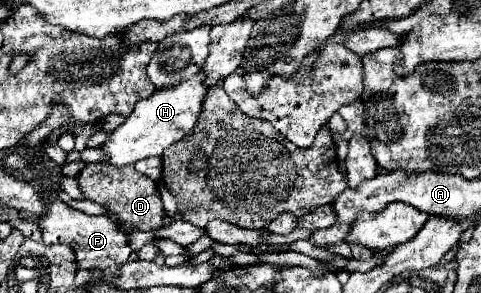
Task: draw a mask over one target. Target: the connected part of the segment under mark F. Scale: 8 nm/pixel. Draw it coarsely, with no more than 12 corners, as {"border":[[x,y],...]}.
{"border":[[49,201],[45,245],[75,249],[79,269],[139,259],[115,221]]}

